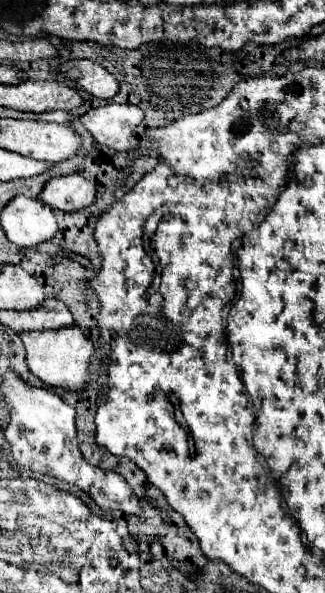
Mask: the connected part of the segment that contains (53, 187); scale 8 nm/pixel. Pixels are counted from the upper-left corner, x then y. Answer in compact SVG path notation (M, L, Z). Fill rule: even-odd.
M80 174L52 178L40 194L40 200L44 204L66 212L90 206L94 198L96 198L96 186L86 178L82 178Z

